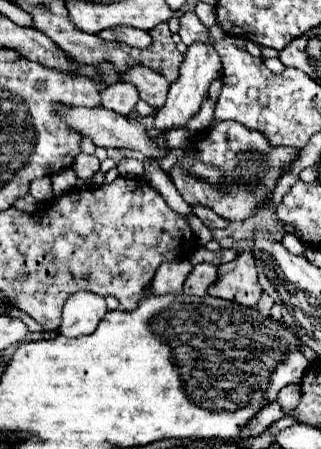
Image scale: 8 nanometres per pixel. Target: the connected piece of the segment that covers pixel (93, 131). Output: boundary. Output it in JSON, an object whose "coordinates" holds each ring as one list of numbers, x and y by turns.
{"coordinates":[[60,105,60,109,56,109,56,115,68,123,76,133,80,133,82,137,88,137,94,141,94,145,98,147,126,147,126,149,136,149,142,151,146,157,152,159,160,159,164,155,164,149,154,145,148,135,144,125,138,119,132,117,124,117,116,111,108,111,104,107,64,107]]}

